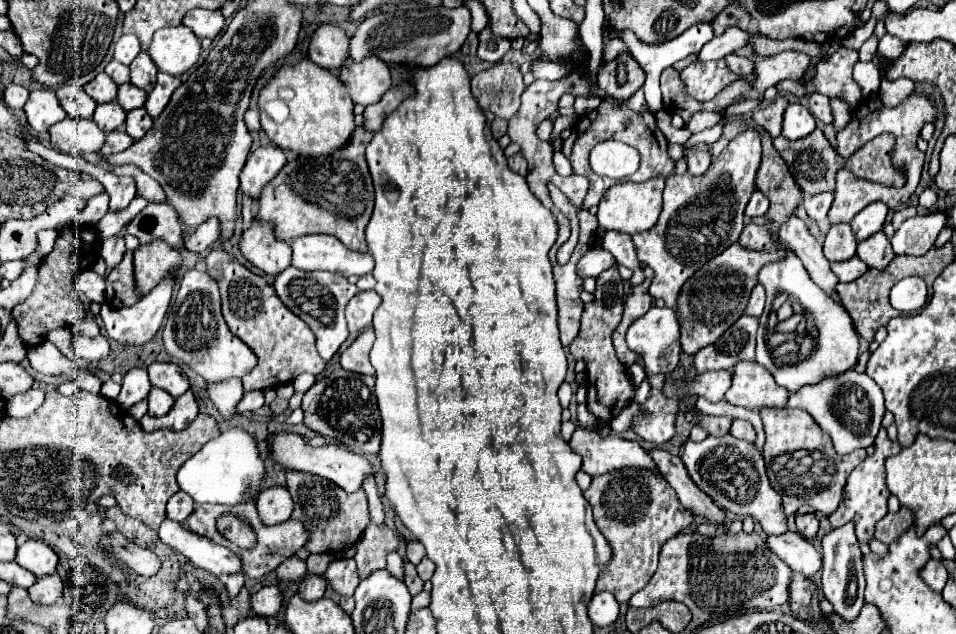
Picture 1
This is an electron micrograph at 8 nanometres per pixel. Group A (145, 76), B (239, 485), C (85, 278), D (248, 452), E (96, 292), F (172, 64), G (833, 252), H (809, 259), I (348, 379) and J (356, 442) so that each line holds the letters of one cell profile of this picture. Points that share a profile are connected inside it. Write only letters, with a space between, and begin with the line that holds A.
A
B D
C E
F
G
H
I J

